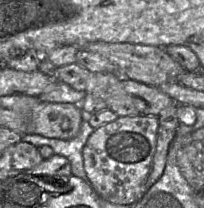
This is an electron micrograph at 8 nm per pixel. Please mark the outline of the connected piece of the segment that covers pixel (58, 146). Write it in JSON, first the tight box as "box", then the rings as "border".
{"box":[22,113,94,181],"border":[[[83,113],[83,122],[76,137],[70,140],[60,140],[43,137],[41,135],[23,135],[22,141],[39,148],[41,146],[51,147],[56,155],[65,157],[71,165],[71,175],[88,181],[84,169],[82,150],[94,129],[88,123],[88,115]]]}

